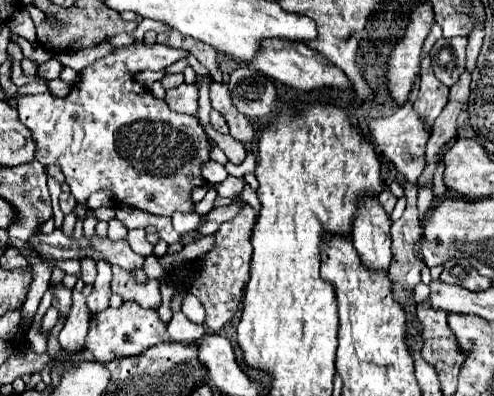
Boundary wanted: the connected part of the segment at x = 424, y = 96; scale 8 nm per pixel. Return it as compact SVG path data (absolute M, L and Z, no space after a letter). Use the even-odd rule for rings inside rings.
M429 55L423 57L421 61L421 85L419 85L419 95L413 103L413 109L419 113L421 119L425 119L429 125L439 117L443 111L445 103L449 99L449 87L445 87L433 73L431 59Z

